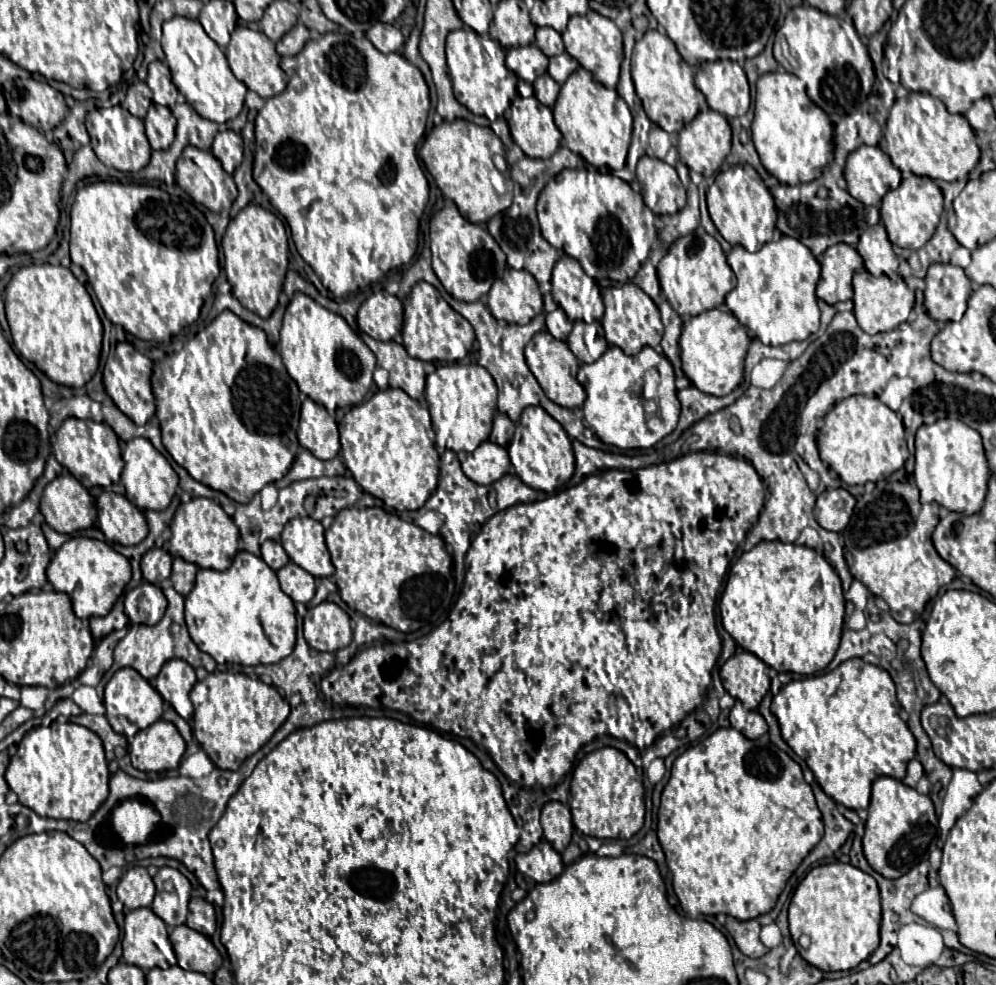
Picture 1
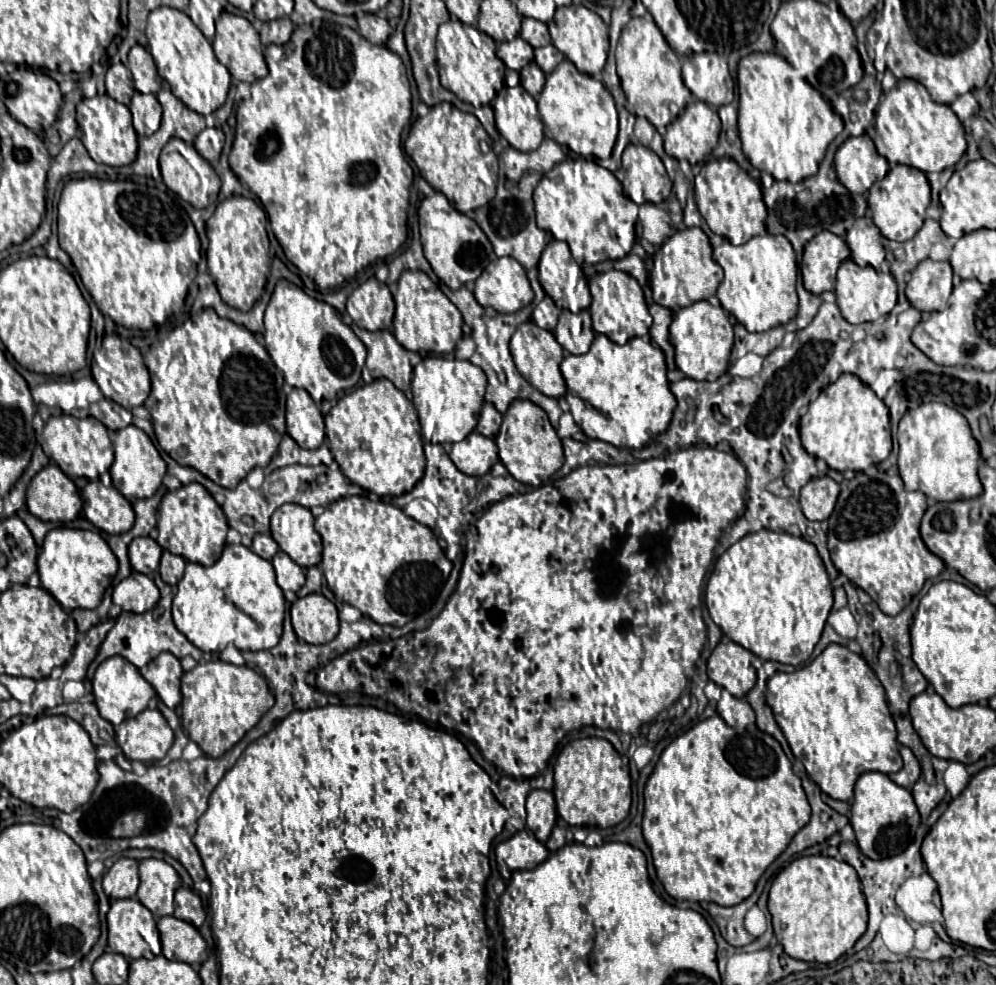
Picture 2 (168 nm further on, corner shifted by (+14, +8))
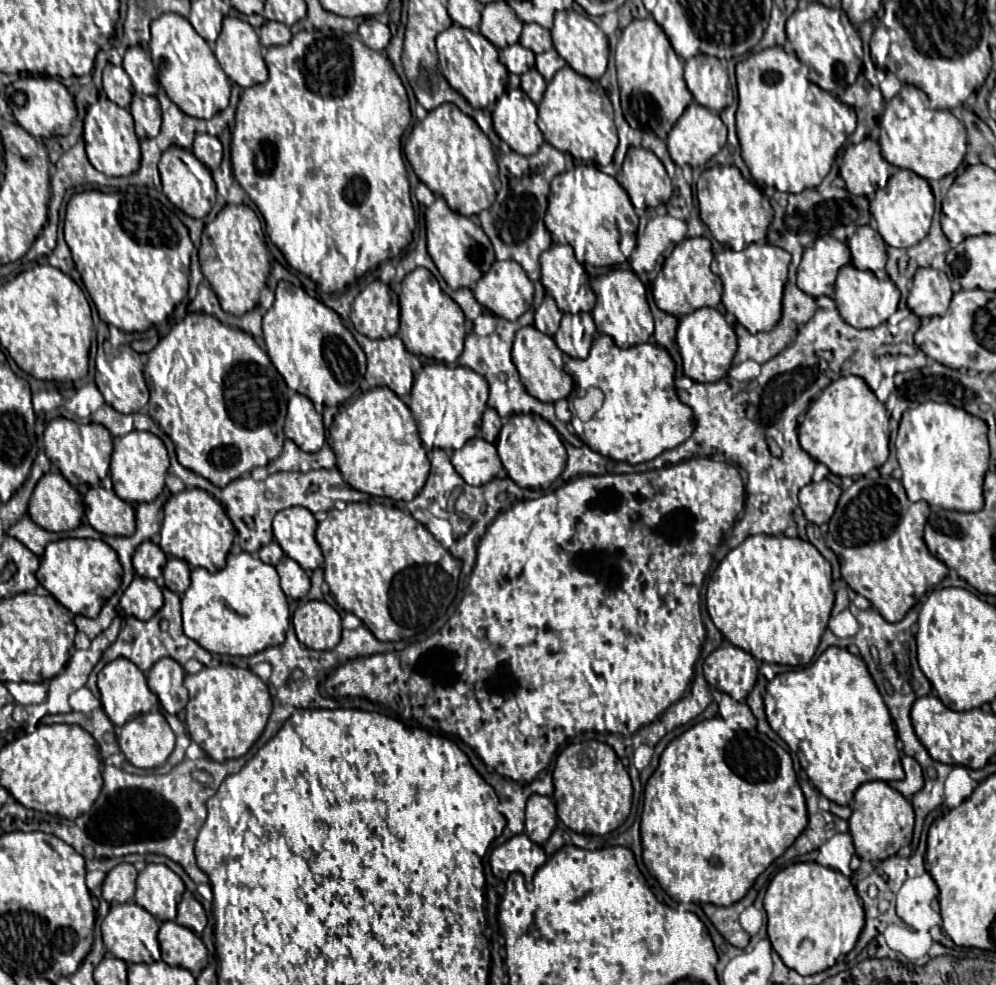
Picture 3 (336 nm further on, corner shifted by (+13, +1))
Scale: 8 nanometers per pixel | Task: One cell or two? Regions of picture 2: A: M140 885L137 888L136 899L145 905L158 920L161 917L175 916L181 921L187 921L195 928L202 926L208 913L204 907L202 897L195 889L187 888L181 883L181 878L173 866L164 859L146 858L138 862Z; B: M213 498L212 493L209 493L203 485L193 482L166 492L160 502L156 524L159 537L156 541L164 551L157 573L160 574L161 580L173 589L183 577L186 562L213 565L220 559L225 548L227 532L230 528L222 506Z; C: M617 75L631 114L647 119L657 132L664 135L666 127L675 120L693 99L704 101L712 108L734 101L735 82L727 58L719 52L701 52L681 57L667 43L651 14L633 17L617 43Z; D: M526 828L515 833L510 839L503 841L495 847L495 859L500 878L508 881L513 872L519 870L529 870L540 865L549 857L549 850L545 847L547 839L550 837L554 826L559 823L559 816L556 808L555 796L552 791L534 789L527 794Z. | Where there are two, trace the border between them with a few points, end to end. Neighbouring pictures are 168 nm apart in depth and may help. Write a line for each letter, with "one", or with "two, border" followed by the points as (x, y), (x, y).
A: two, border (182, 885), (173, 894), (174, 915)
B: two, border (164, 550), (178, 554), (186, 561)
C: two, border (683, 59), (681, 62), (681, 77), (693, 98)
D: two, border (525, 828), (534, 835), (543, 844)

